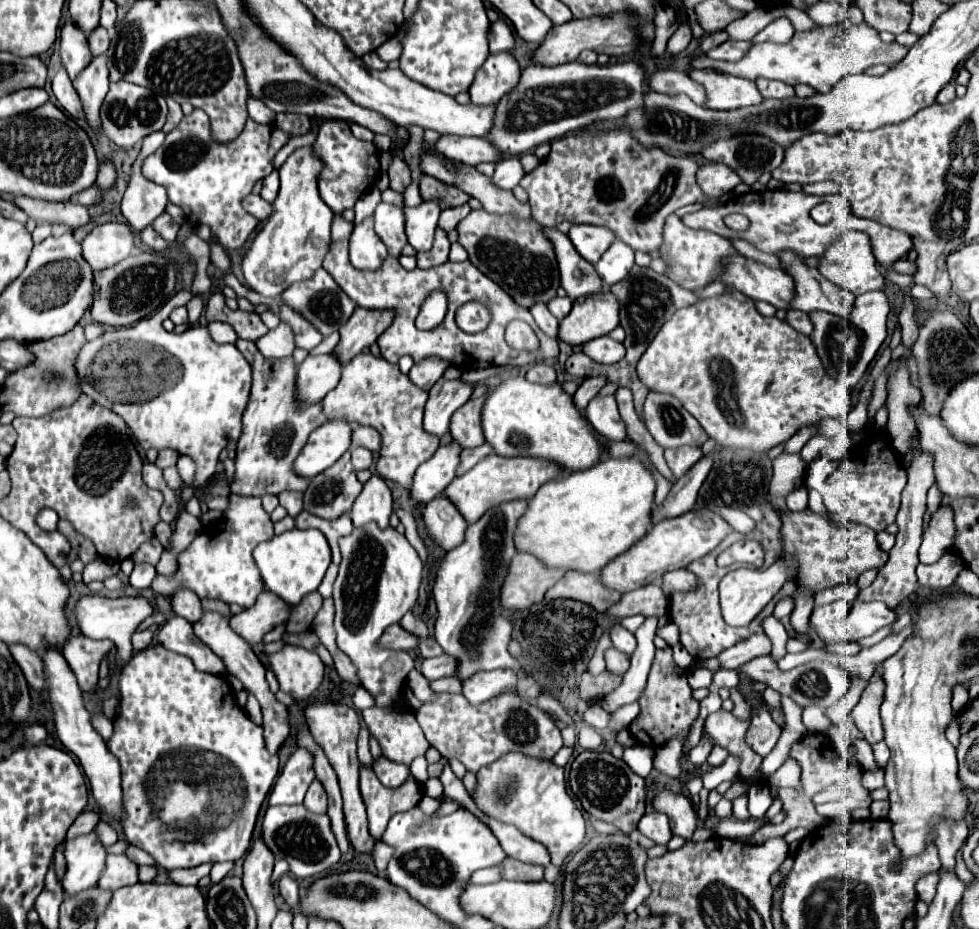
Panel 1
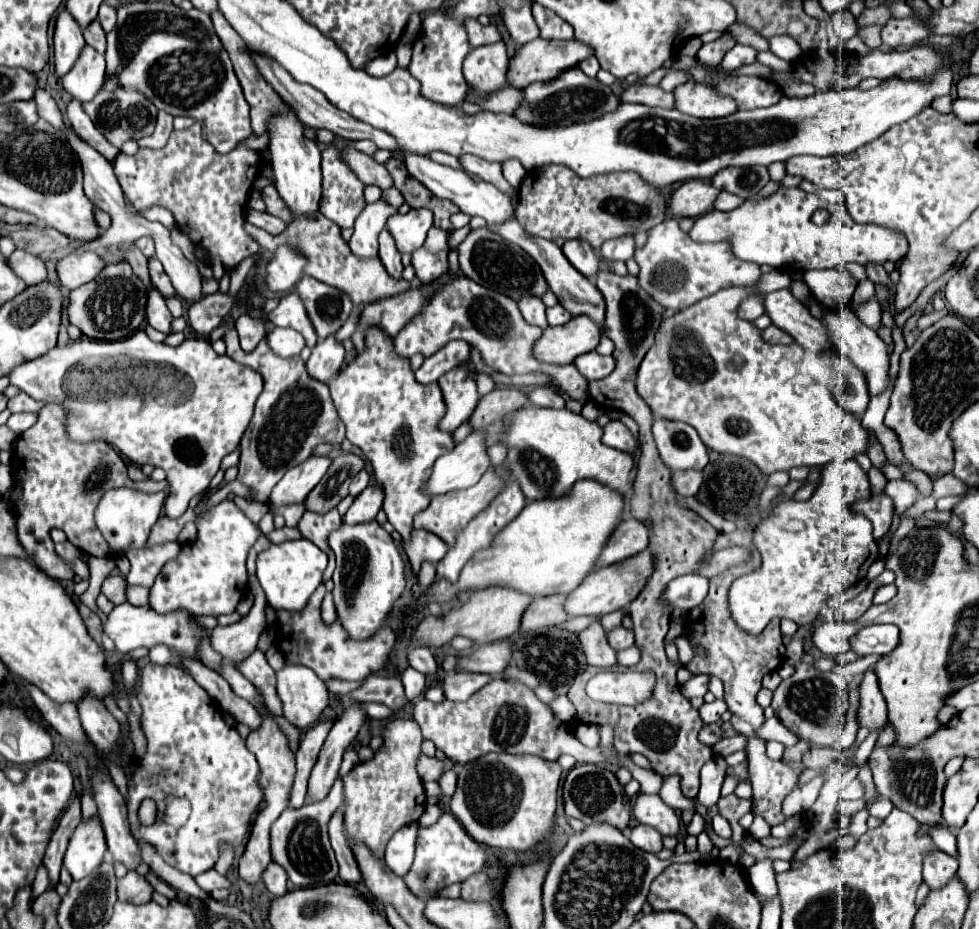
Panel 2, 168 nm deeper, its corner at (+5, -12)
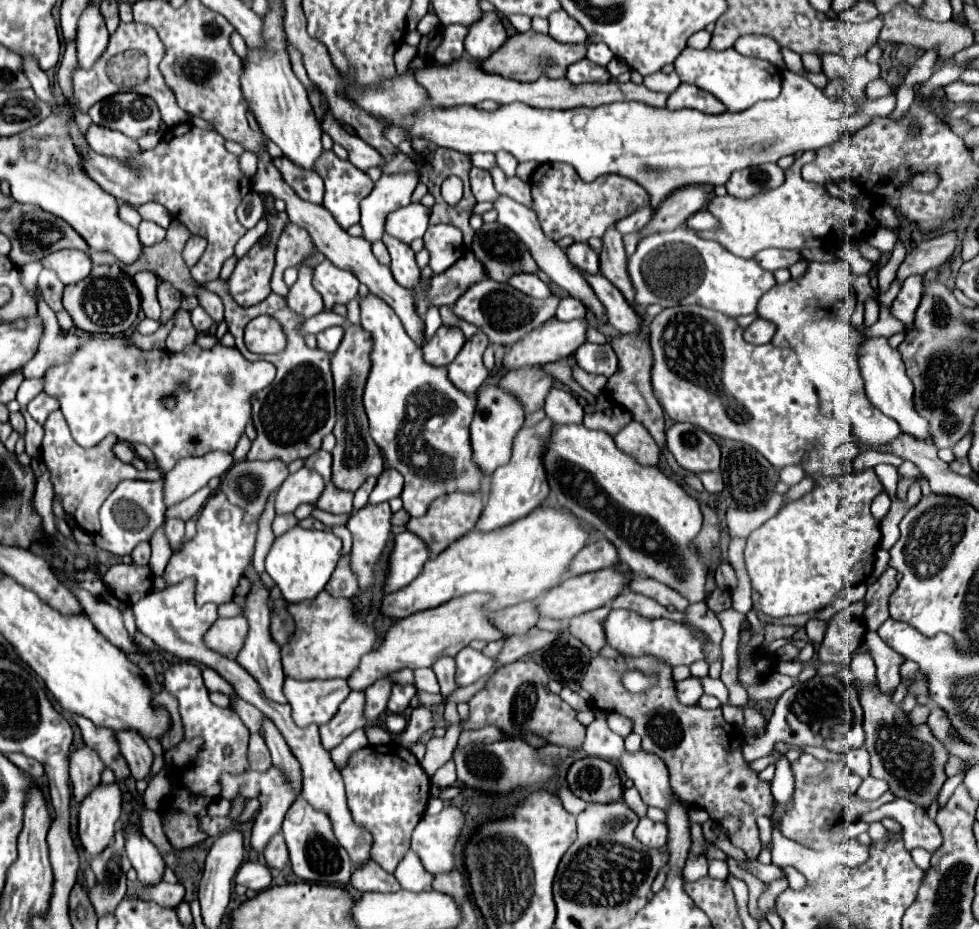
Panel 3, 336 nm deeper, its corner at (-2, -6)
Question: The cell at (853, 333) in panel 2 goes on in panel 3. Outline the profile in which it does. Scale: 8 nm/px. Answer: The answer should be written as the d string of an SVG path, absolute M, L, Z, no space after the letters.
M862 333L862 339L864 341L862 341L860 349L858 349L858 363L860 363L860 373L862 373L862 379L864 379L864 389L866 389L868 399L884 415L898 421L898 425L900 425L900 429L904 433L910 433L910 435L914 435L918 439L928 441L928 421L914 411L914 405L912 405L912 381L906 377L900 351L894 349L888 343L886 337L872 337L872 335Z

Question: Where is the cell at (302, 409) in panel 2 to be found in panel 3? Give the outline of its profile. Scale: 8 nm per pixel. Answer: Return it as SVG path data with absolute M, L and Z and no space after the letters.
M216 279L206 283L210 291L216 291L226 309L226 321L230 327L230 333L236 337L238 351L248 357L248 349L244 345L244 327L248 319L258 317L260 313L270 313L278 323L284 327L286 333L286 349L278 355L266 355L264 359L278 365L278 373L272 385L268 385L264 391L258 391L252 399L252 421L256 427L258 437L252 441L252 449L248 451L248 461L270 461L270 459L282 459L284 463L290 463L298 457L310 457L320 449L322 439L332 433L336 425L336 405L334 405L334 383L332 383L332 371L330 371L330 355L324 355L320 349L308 349L302 335L296 335L296 323L302 323L302 319L296 319L292 311L288 311L288 305L284 303L284 297L278 297L276 293L270 293L262 303L254 307L240 307L232 301L232 297L226 291L226 281Z

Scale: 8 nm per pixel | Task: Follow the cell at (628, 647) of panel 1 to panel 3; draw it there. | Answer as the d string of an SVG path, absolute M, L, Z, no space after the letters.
M612 609L608 619L604 621L604 631L608 633L608 645L630 657L640 657L646 653L658 655L658 657L666 655L666 663L670 667L690 665L698 659L704 659L702 643L692 635L692 631L688 627L684 627L682 623L676 623L670 619L646 619L634 611Z

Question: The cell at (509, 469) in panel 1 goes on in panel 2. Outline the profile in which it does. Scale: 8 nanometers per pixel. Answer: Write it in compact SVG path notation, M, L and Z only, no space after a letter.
M489 469L481 481L469 489L461 489L461 491L451 491L451 493L443 493L443 495L437 495L431 499L431 505L427 509L423 509L421 513L417 513L415 521L413 521L413 529L425 529L437 537L441 537L449 547L453 547L455 543L455 537L457 533L461 533L467 523L477 515L481 513L491 501L493 497L505 487L505 481L501 475L497 475L493 469Z

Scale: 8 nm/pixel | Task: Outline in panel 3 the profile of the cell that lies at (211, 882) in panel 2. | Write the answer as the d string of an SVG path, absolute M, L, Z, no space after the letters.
M246 861L236 877L234 877L234 883L238 885L244 885L252 891L264 891L270 887L270 881L272 881L272 875L270 875L270 869L258 861Z

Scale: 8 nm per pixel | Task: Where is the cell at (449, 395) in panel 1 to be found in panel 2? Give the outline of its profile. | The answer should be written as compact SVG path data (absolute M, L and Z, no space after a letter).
M459 365L439 379L439 387L447 405L447 415L443 417L439 427L443 431L455 431L463 421L469 419L469 413L473 413L479 401L475 375L469 373L467 365Z

